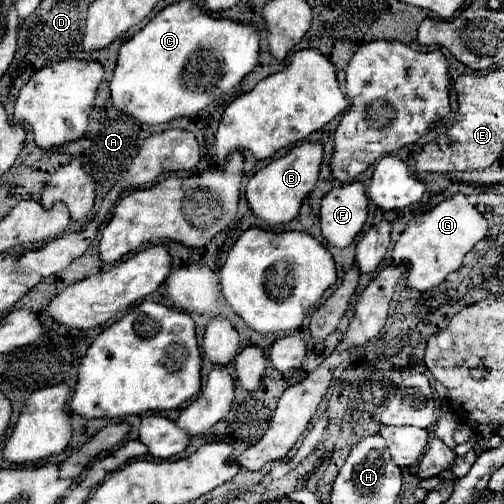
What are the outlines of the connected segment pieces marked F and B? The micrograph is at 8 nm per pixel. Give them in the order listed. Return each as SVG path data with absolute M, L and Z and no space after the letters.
M346 183L328 191L320 207L324 239L334 247L348 247L362 231L368 217L364 183Z
M302 143L292 147L284 157L278 157L270 165L260 169L248 181L248 187L246 187L246 199L254 215L258 215L268 225L290 223L298 215L302 199L314 191L322 161L324 161L322 143Z

